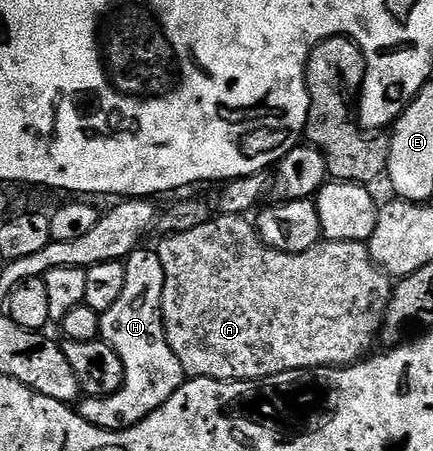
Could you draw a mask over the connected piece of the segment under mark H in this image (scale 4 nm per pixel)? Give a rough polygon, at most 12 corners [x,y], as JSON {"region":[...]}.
{"region":[[138,246],[100,339],[125,384],[82,418],[108,432],[144,422],[187,377],[167,342],[165,271]]}

